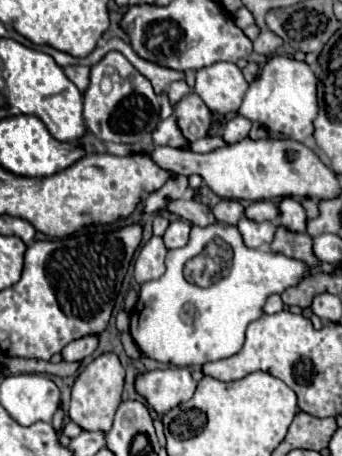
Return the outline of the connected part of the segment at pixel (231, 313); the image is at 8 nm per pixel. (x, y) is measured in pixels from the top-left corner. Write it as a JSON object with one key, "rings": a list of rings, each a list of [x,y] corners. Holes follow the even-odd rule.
{"rings":[[[213,224],[207,228],[193,226],[189,244],[169,250],[165,258],[167,272],[159,280],[141,284],[139,300],[131,312],[131,336],[139,350],[159,362],[175,366],[201,366],[237,354],[245,342],[245,328],[263,314],[263,302],[271,294],[281,294],[307,274],[299,260],[267,250],[251,250],[243,244],[237,226]],[[221,238],[233,248],[231,272],[209,288],[199,288],[183,278],[183,266],[213,240]]]}

